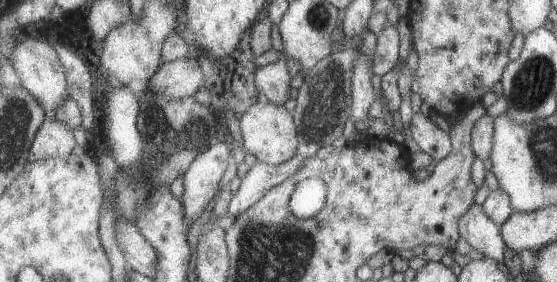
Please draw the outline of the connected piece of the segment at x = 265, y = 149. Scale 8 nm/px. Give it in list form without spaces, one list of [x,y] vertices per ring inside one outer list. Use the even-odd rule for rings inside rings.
[[[257,102],[241,115],[240,129],[246,152],[253,154],[259,162],[279,166],[297,156],[300,134],[294,112],[273,102]]]

